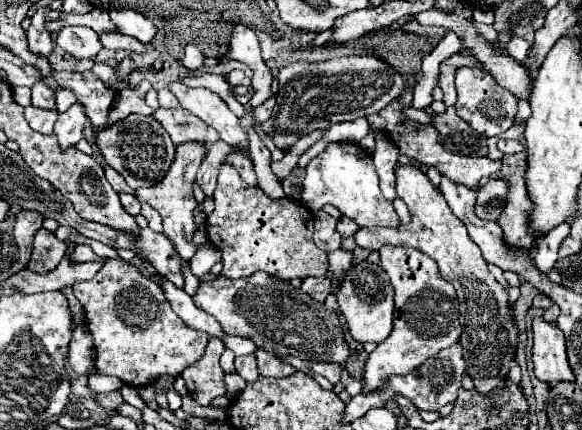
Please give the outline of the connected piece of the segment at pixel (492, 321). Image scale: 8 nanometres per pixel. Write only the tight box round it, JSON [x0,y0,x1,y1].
[355,165,517,393]

